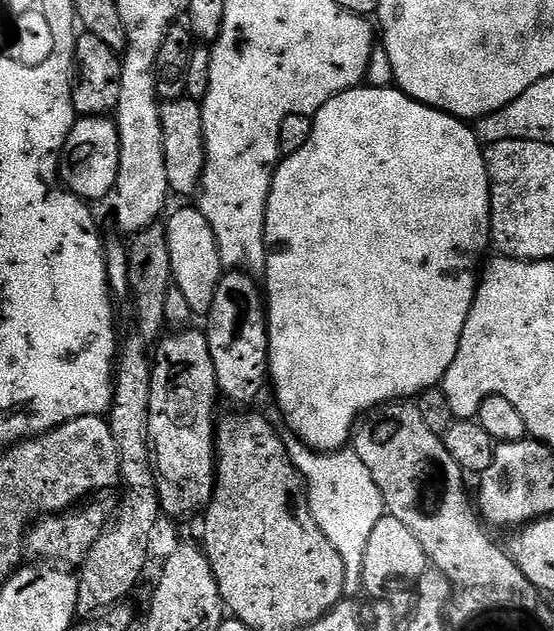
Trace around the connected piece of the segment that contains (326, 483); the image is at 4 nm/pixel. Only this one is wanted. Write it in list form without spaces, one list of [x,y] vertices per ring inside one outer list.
[[[354,448],[303,452],[307,453],[294,454],[295,466],[303,476],[303,484],[307,486],[311,510],[321,531],[325,531],[329,543],[337,547],[345,563],[348,590],[358,590],[363,584],[365,547],[369,547],[369,535],[373,535],[373,527],[377,527],[385,515],[381,487],[373,479],[369,467],[365,467],[365,463],[355,454]]]

